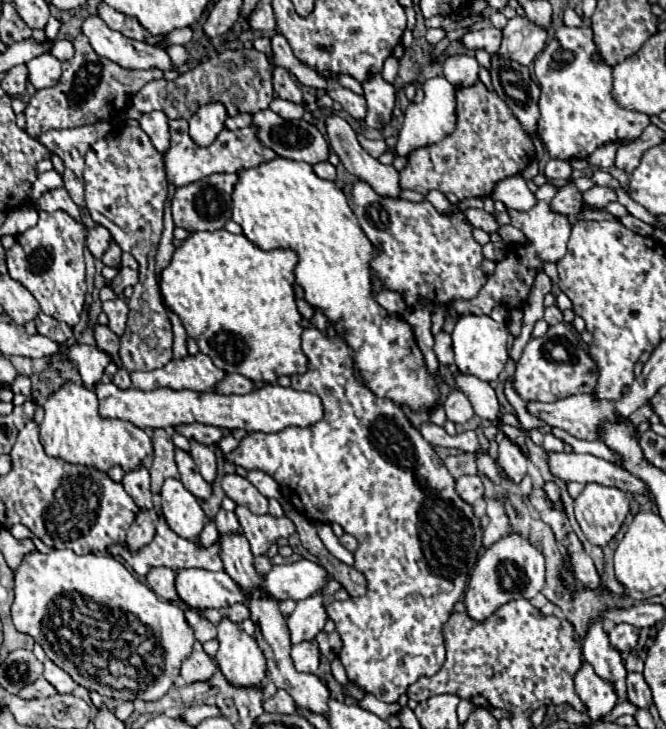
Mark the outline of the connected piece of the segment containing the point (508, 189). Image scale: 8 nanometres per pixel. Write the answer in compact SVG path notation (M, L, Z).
M517 175L503 179L491 193L491 199L501 201L507 209L515 211L529 211L537 203L537 197L527 189L525 181L519 181Z

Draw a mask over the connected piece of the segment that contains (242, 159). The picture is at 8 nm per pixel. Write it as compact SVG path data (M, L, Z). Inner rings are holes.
M185 119L169 121L169 131L171 131L171 143L169 143L169 149L163 153L163 157L165 157L167 181L173 187L183 187L183 185L195 183L203 177L213 175L213 173L237 173L243 167L259 165L263 159L273 159L275 157L273 149L261 145L261 141L257 137L257 125L249 125L249 127L243 127L243 129L237 129L237 131L223 129L217 135L217 139L207 147L197 145L189 137L189 125L187 125Z

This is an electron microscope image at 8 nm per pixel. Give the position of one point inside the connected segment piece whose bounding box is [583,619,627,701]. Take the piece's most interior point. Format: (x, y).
(606, 661)

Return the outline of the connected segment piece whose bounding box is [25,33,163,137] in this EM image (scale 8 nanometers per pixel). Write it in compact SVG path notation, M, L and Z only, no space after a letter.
M79 33L81 37L73 39L75 47L75 57L69 61L63 61L63 73L59 77L59 83L51 89L39 89L35 95L29 99L25 107L25 117L27 117L27 127L25 131L31 137L37 137L43 131L49 129L69 129L69 127L81 127L89 125L101 119L109 117L119 117L131 97L149 81L161 79L163 71L161 69L145 69L145 71L131 71L131 69L121 69L117 63L99 57L93 47L89 45L89 39Z

